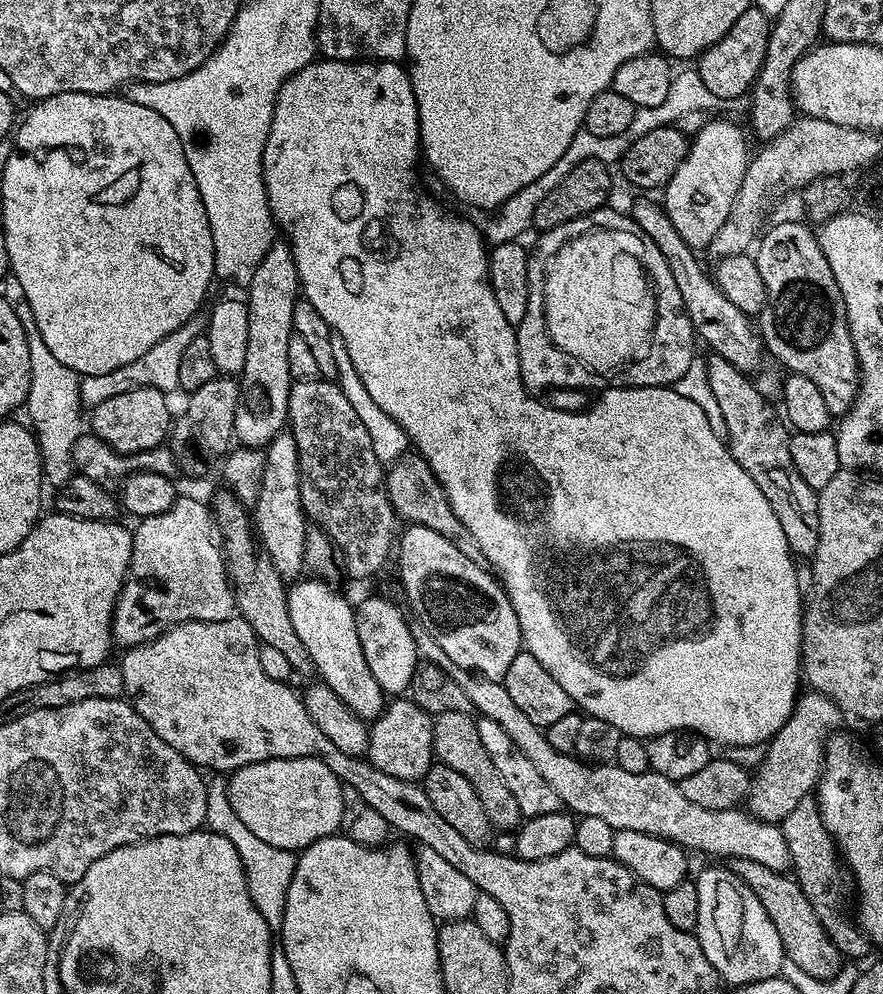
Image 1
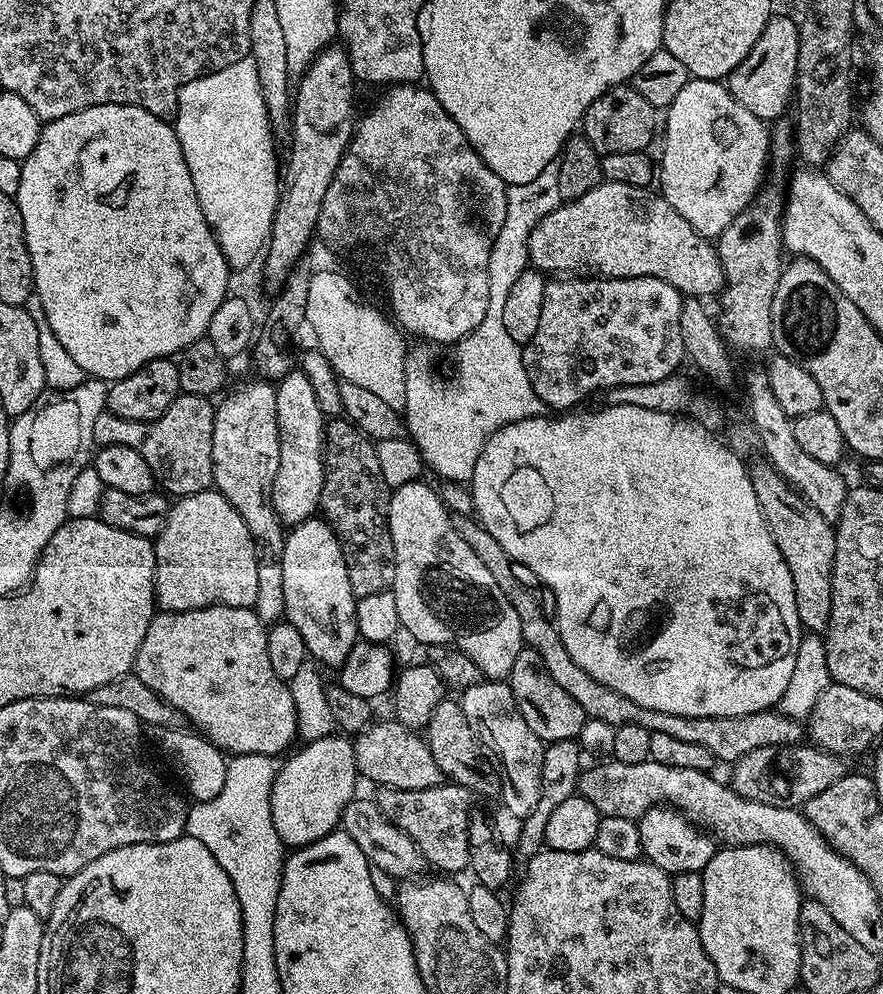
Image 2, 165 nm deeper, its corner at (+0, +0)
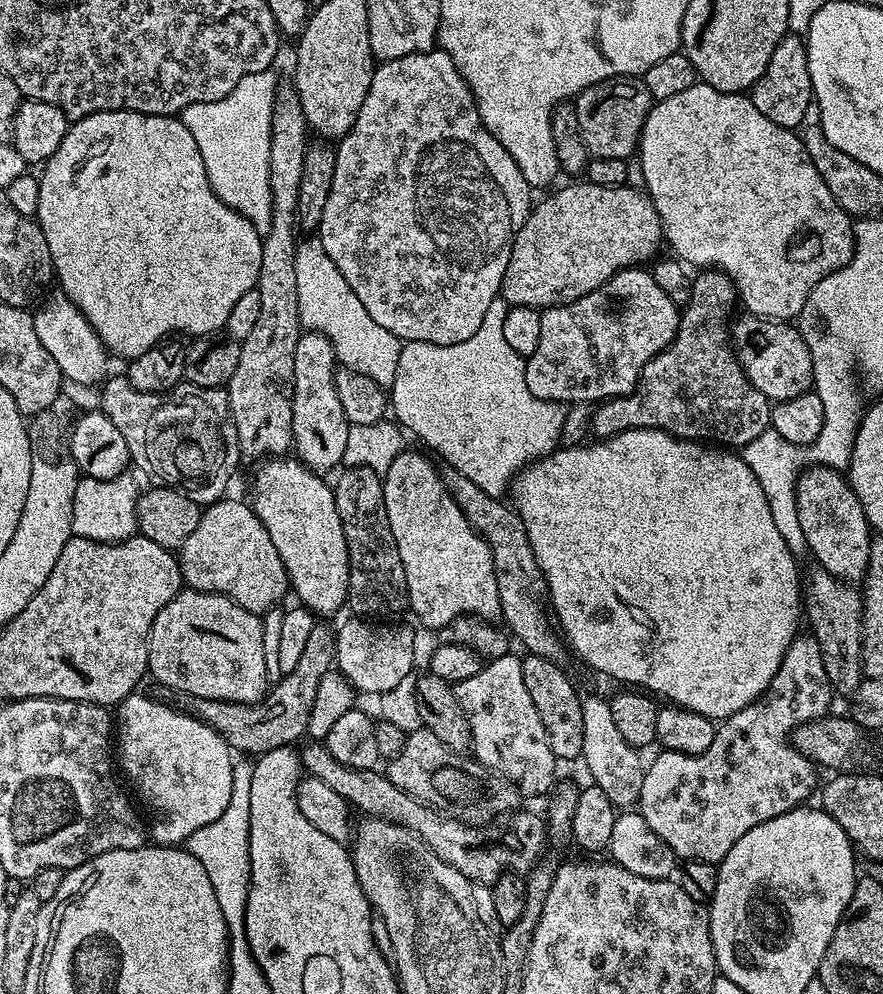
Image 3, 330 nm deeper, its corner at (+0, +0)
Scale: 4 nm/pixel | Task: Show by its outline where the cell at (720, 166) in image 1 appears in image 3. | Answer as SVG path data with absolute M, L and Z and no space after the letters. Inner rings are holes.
M698 82L690 86L690 90L682 90L682 94L674 94L674 98L655 101L648 111L640 135L638 157L645 175L646 195L656 208L660 224L664 228L667 247L669 244L681 261L689 265L697 264L695 266L697 269L719 270L728 275L734 282L739 299L748 307L745 309L751 315L760 316L763 320L795 321L795 316L805 311L808 296L814 290L816 281L826 278L826 274L838 270L843 264L848 264L852 251L856 249L853 217L845 212L843 206L834 198L834 194L830 194L830 186L826 186L822 174L818 174L818 170L813 166L803 139L793 129L778 126L778 122L770 122L770 118L759 112L758 106L754 106L754 102L747 95L714 90L714 86Z

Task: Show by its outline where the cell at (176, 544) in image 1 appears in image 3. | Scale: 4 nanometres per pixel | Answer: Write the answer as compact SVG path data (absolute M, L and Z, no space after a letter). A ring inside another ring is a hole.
M221 498L201 511L198 526L194 526L190 538L186 538L186 542L178 550L180 578L191 591L217 592L219 596L230 598L246 610L263 614L277 607L284 595L289 595L288 571L282 558L278 558L278 550L274 547L274 542L270 542L270 534L256 513L245 501L243 504L240 500L228 499Z

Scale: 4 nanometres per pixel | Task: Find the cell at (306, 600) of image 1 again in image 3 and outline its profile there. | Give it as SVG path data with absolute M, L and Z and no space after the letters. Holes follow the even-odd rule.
M268 458L261 464L252 480L250 507L266 526L286 566L297 601L317 617L332 618L328 616L343 609L348 598L346 534L342 534L333 485L295 458Z

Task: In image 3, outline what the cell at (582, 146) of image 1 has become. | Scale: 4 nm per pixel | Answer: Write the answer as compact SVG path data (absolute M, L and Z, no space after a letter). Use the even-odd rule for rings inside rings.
M499 298L490 302L490 310L486 310L478 334L470 334L466 342L431 344L407 341L401 347L398 371L394 373L390 387L390 412L396 424L412 431L425 444L425 449L433 448L447 467L470 478L478 490L486 490L486 494L497 498L503 497L507 488L509 491L510 483L521 468L556 451L562 422L566 422L568 413L565 405L534 398L534 394L530 394L530 386L526 386L525 357L514 354L502 334L502 322L506 322L509 307Z

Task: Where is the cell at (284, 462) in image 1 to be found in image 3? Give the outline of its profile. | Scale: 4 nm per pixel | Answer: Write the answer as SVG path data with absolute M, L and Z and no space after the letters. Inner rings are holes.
M301 331L298 346L294 346L294 390L292 391L292 448L295 459L317 474L328 474L331 468L339 469L346 449L349 422L342 414L342 402L338 402L338 390L334 390L334 374L338 363L334 346L322 334Z

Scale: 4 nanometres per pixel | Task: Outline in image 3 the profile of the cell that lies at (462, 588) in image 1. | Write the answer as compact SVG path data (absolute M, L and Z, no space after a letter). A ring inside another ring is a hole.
M400 451L382 473L386 514L402 558L402 570L406 570L408 608L432 630L439 630L459 616L478 616L482 620L495 621L500 616L500 599L490 546L472 529L470 522L466 522L462 510L444 485L441 469L436 469L423 456L425 453L420 452Z

